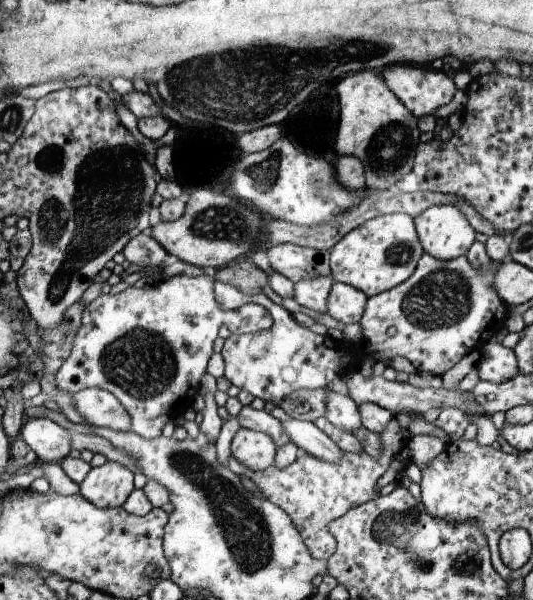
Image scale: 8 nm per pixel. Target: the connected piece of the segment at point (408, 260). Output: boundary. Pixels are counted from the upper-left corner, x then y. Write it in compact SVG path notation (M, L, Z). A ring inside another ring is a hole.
M403 212L369 219L344 235L330 250L331 276L335 282L346 283L363 291L368 298L397 287L412 277L423 245L419 245L415 219Z

